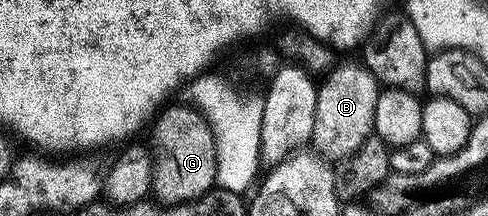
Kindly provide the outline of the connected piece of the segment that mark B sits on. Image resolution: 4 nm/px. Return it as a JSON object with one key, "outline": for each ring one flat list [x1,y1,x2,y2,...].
{"outline":[[338,62,320,80,317,89,317,117,311,140,320,154,333,161,353,155,374,134,375,109,383,87,364,62]]}

